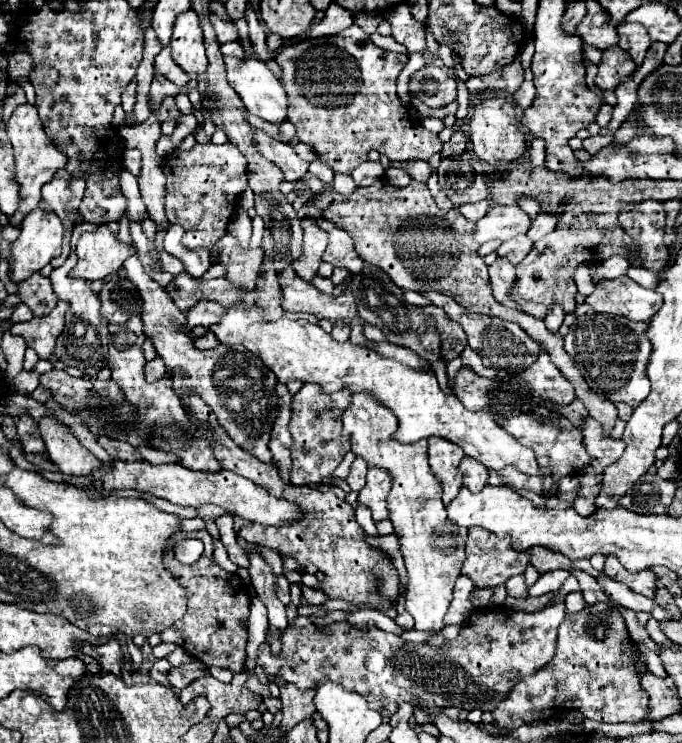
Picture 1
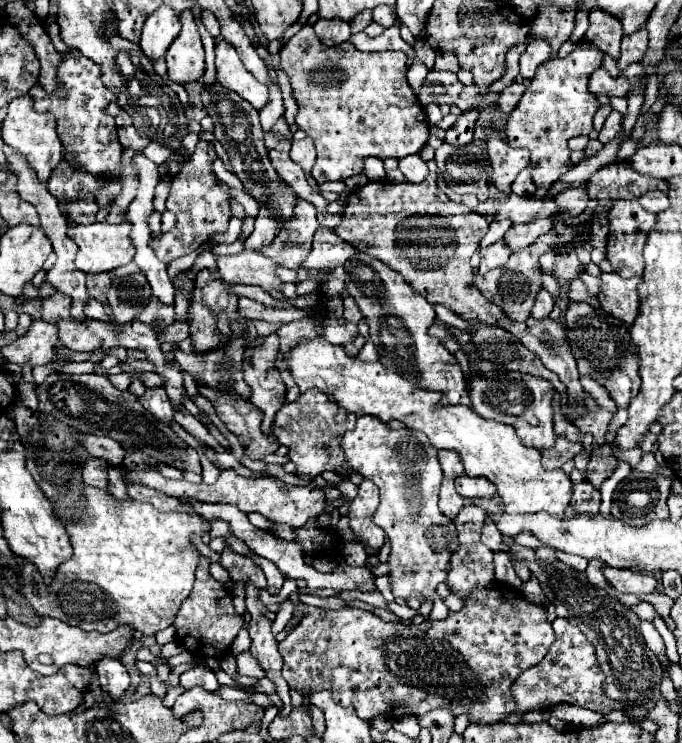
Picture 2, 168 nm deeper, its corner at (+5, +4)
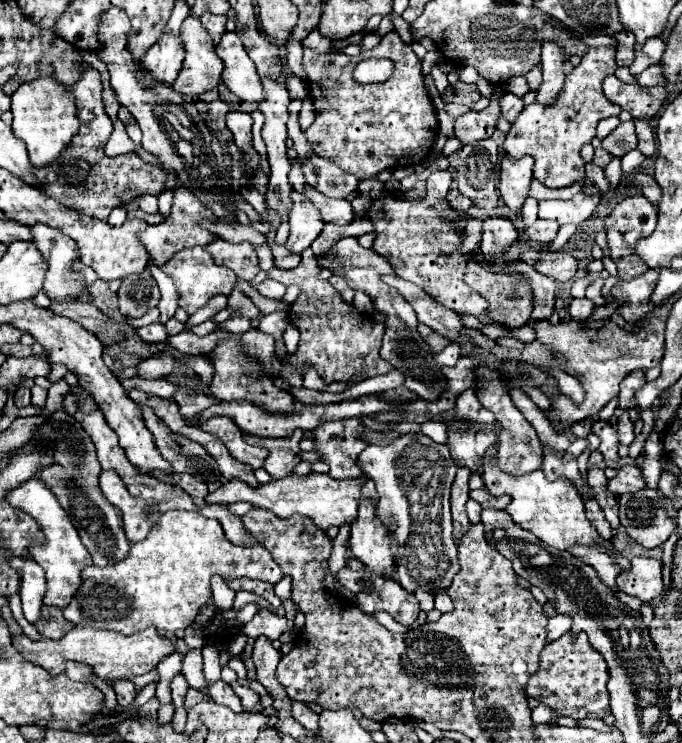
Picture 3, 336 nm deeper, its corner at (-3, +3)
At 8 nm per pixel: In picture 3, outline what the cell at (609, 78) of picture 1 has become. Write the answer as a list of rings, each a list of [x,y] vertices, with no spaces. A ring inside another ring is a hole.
[[[606,76],[604,80],[604,96],[612,104],[618,104],[622,110],[630,112],[634,120],[654,118],[660,112],[666,94],[664,86],[642,88],[640,84],[624,84],[616,76]]]

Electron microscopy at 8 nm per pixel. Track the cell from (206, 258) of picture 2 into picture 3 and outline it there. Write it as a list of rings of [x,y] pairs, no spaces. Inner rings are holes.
[[[237,281],[234,285],[234,289],[239,289],[243,291],[247,296],[249,296],[253,303],[260,309],[261,313],[263,313],[264,315],[268,315],[272,312],[280,310],[288,312],[288,310],[290,309],[287,309],[287,306],[292,306],[291,303],[286,303],[282,300],[272,300],[264,298],[257,292],[257,290],[251,287],[249,281]]]

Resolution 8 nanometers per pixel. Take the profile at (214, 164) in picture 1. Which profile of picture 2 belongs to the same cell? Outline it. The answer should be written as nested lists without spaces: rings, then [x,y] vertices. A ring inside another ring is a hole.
[[[198,141],[196,151],[187,159],[170,181],[170,195],[168,195],[168,211],[176,215],[174,231],[152,233],[150,246],[162,263],[170,263],[176,257],[188,255],[196,251],[212,233],[224,231],[230,219],[230,187],[222,183],[216,173],[212,171],[212,159],[208,151],[212,149],[210,141]]]

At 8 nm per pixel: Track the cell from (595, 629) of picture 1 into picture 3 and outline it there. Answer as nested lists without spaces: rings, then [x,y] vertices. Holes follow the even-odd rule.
[[[568,632],[544,648],[540,654],[540,670],[530,676],[526,694],[552,708],[558,716],[572,716],[576,720],[604,718],[610,712],[606,682],[608,668],[604,658],[590,648],[586,636],[572,636],[572,632]]]

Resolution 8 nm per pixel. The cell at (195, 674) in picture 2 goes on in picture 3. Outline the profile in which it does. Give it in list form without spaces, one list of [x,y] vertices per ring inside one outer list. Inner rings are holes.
[[[218,680],[216,684],[208,684],[208,690],[210,690],[210,696],[216,704],[224,704],[228,708],[232,708],[234,712],[242,712],[242,702],[240,698],[234,694],[234,690],[230,688],[230,684]]]

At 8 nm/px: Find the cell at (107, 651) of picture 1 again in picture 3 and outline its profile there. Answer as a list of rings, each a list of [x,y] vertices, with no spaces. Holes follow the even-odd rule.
[[[118,680],[118,682],[114,684],[114,692],[116,692],[118,704],[120,704],[122,708],[126,708],[126,706],[130,706],[130,704],[134,702],[136,688],[134,688],[134,684],[132,684],[130,680]]]

